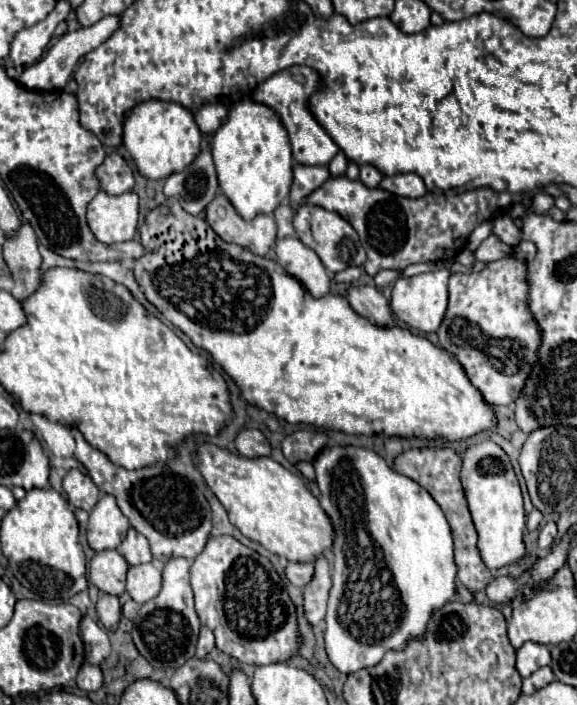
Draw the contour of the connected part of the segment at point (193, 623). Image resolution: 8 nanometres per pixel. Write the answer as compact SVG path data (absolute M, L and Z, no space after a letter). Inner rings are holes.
M173 558L163 568L163 588L161 592L145 602L133 620L133 642L139 654L157 670L179 668L189 658L195 656L195 644L199 636L199 618L193 608L193 590L189 584L189 560Z

